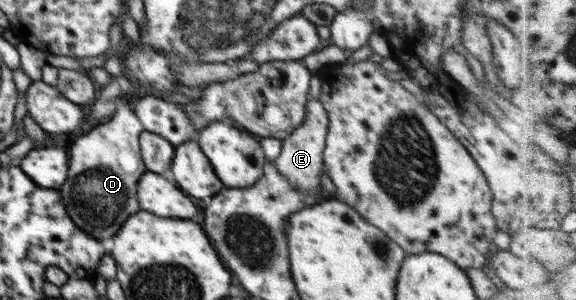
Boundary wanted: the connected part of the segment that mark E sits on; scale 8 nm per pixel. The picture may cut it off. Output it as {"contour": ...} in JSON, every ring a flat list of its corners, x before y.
{"contour":[[310,98,305,107,306,115,298,128,282,140,280,155,272,160,278,173,288,178,289,184,301,192,315,192,320,186,320,175,324,173,323,151,329,128,327,111,319,100]]}

